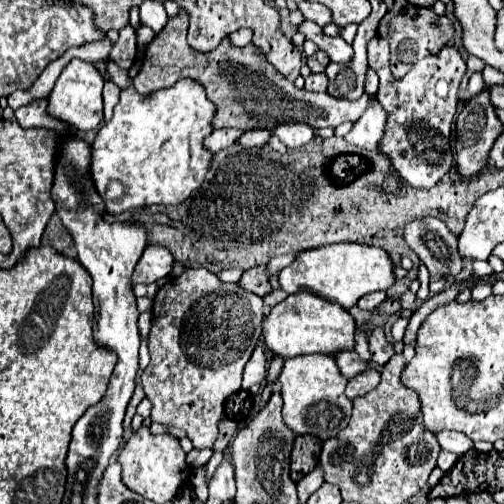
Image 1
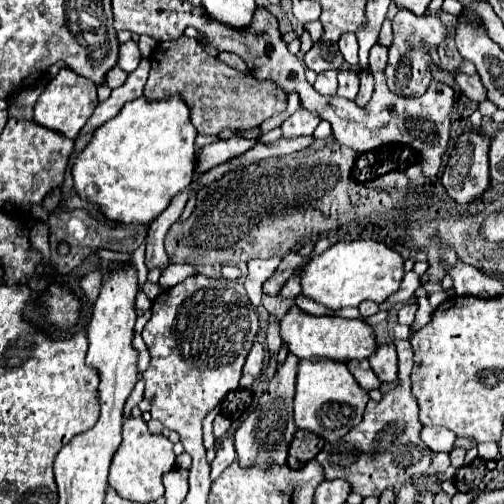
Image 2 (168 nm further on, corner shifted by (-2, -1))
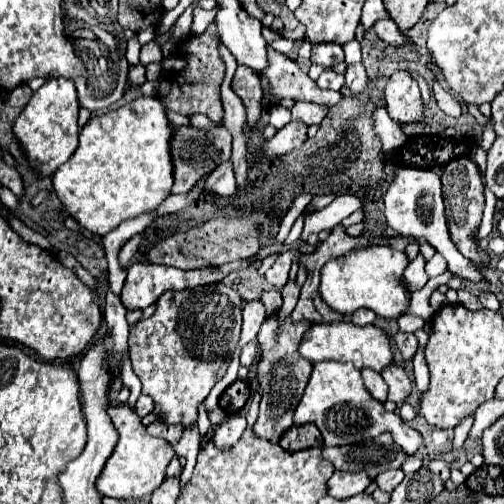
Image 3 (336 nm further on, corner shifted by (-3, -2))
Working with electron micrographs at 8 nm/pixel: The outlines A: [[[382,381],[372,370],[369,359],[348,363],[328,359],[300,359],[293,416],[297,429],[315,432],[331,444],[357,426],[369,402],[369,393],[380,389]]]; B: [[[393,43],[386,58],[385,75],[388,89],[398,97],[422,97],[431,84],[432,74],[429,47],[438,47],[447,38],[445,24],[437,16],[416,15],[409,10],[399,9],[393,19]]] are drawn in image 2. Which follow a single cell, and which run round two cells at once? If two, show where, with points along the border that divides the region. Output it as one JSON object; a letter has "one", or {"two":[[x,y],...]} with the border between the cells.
{"A":{"two":[[347,363],[347,367],[354,379],[368,393]]},"B":"one"}

